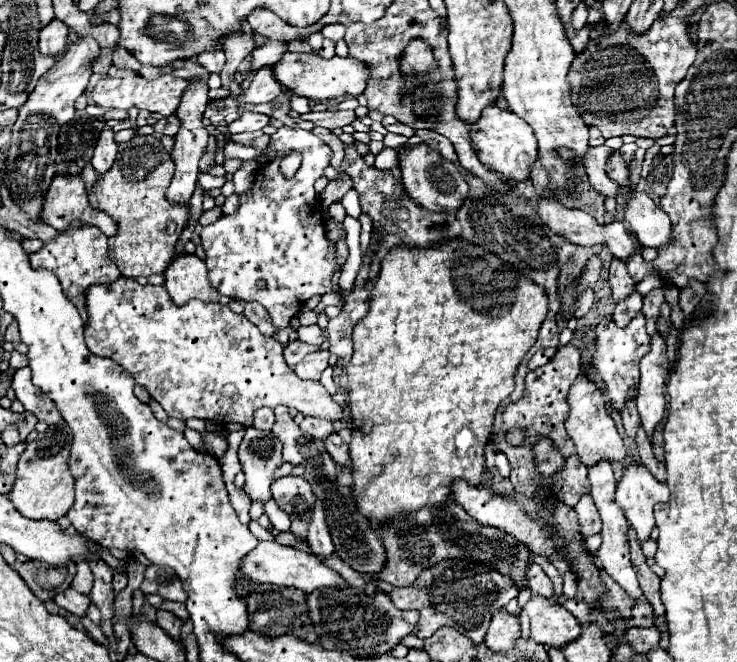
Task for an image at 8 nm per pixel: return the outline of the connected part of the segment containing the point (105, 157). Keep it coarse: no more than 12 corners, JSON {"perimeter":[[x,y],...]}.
{"perimeter":[[103,130],[91,164],[99,174],[113,166],[117,142]]}

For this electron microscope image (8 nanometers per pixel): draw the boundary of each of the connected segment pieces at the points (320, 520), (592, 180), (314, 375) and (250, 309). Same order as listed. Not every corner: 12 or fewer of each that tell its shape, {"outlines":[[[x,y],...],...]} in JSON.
{"outlines":[[[315,502],[307,542],[315,556],[331,556],[323,504]],[[589,146],[581,160],[589,184],[603,196],[619,186],[605,174],[613,150]],[[329,350],[305,356],[295,374],[303,380],[319,380],[329,362]],[[247,304],[243,312],[257,328],[271,336],[275,326],[259,304]]]}

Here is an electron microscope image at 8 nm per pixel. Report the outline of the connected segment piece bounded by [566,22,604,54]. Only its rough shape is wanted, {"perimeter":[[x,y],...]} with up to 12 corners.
{"perimeter":[[602,22],[597,27],[584,26],[573,29],[566,35],[575,54],[585,49],[591,30],[603,27]]}

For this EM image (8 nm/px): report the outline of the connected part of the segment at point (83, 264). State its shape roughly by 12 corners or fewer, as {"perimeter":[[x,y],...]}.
{"perimeter":[[71,224],[31,254],[59,278],[83,320],[87,286],[121,276],[107,236]]}

